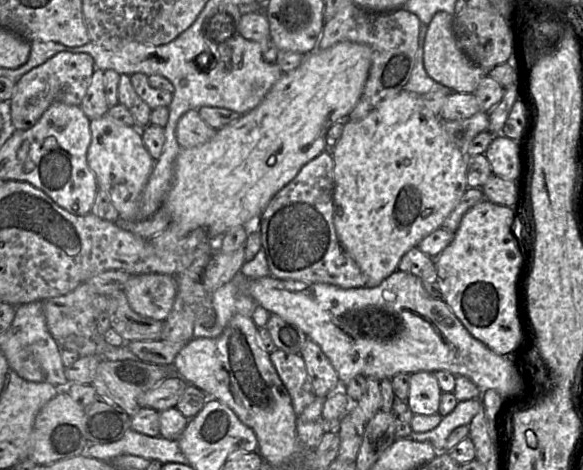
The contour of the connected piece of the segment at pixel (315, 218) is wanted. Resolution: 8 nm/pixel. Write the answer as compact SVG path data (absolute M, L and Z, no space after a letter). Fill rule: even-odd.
M324 151L268 202L259 217L261 246L270 275L282 280L326 283L343 289L366 286L365 277L340 243L333 222L334 161Z

